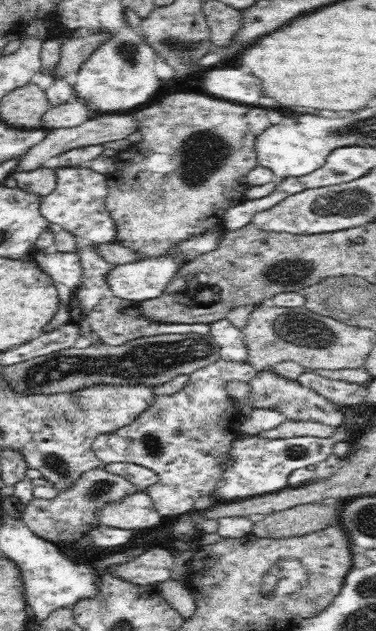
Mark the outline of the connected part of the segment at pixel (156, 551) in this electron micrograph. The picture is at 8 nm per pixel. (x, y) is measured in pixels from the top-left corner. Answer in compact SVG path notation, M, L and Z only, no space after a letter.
M162 547L145 550L141 555L125 563L107 566L104 572L132 581L137 586L158 586L171 578L175 555Z

